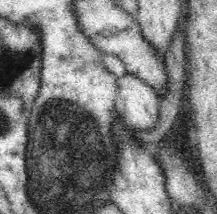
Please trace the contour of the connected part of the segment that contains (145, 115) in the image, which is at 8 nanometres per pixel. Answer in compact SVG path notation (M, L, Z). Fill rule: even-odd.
M133 74L122 75L117 82L121 119L137 131L156 129L162 104L156 91Z

